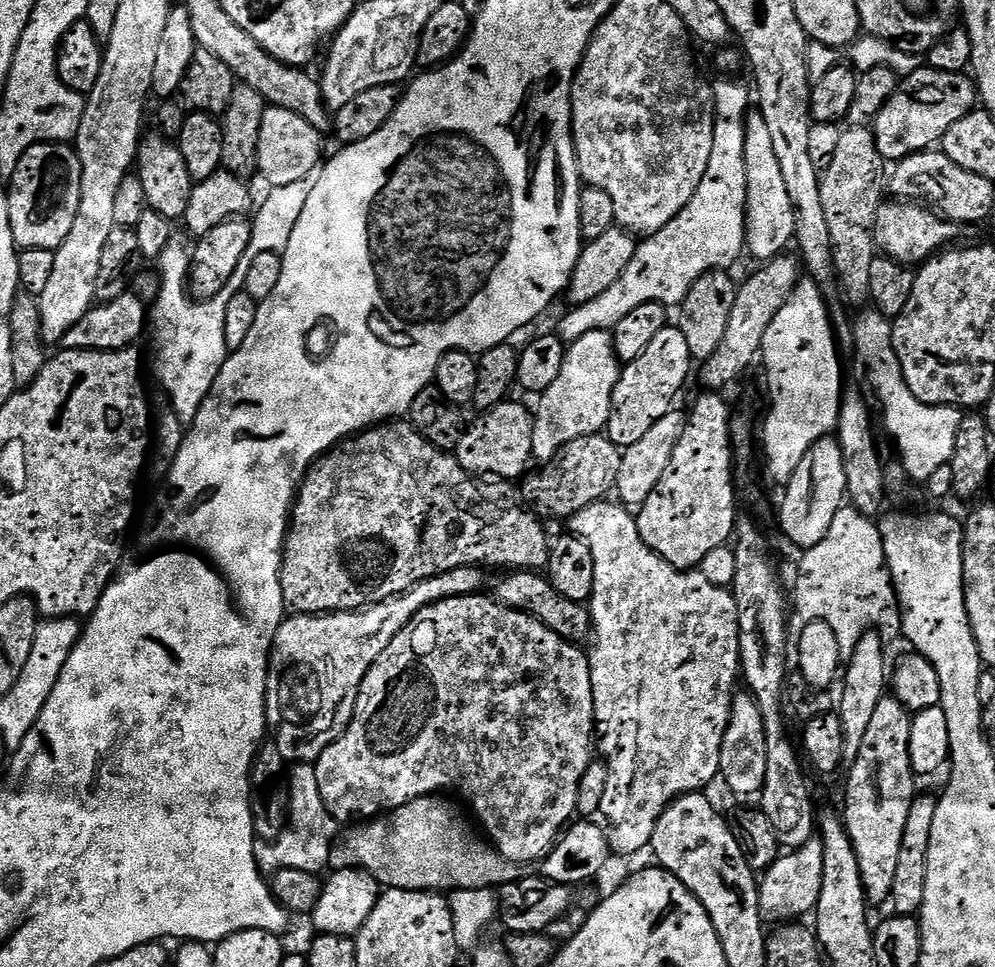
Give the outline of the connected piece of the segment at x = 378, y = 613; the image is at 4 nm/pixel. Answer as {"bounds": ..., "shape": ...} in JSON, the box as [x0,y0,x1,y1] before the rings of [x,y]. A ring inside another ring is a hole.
{"bounds":[276,565,485,729],"shape":[[[477,565],[458,567],[442,575],[431,576],[430,579],[415,581],[412,587],[402,594],[383,600],[380,604],[371,604],[369,608],[362,608],[358,612],[326,612],[319,616],[292,614],[280,623],[276,636],[280,640],[322,640],[322,656],[330,656],[330,664],[326,668],[338,668],[338,694],[346,696],[342,702],[342,712],[338,716],[338,726],[346,729],[352,721],[362,682],[370,666],[374,666],[374,662],[384,653],[386,646],[390,646],[394,637],[423,608],[442,600],[461,598],[460,596],[482,589],[483,572],[485,571]],[[340,674],[344,692],[340,692]]]}

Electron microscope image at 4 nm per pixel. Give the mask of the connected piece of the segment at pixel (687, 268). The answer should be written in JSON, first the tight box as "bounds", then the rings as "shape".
{"bounds":[554,80,750,345],"shape":[[[736,80],[715,81],[714,146],[710,150],[706,174],[702,174],[702,182],[698,182],[698,190],[694,190],[690,202],[670,223],[662,226],[662,230],[637,243],[634,258],[630,258],[620,280],[614,282],[610,291],[598,294],[598,298],[590,302],[575,305],[568,310],[572,312],[561,318],[554,332],[565,345],[599,328],[611,329],[622,322],[626,313],[643,304],[679,306],[690,286],[694,286],[702,274],[731,269],[731,264],[739,258],[746,245],[748,210],[748,174],[744,161],[744,129],[750,112],[748,92],[750,96],[750,88]]]}

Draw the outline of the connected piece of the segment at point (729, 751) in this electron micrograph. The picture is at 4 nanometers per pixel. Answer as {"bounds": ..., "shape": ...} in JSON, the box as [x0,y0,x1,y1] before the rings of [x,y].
{"bounds":[720,695,766,806],"shape":[[[733,695],[732,713],[720,751],[720,776],[740,806],[756,806],[766,782],[766,734],[757,697]]]}

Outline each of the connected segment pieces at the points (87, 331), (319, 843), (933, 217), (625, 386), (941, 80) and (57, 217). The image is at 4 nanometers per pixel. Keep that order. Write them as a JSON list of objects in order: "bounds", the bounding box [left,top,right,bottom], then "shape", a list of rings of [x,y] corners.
[{"bounds":[58,271,160,352],"shape":[[[141,271],[135,277],[135,290],[124,292],[114,298],[109,304],[97,303],[88,309],[88,313],[76,323],[73,328],[66,330],[66,334],[58,341],[59,347],[64,350],[87,350],[90,352],[118,352],[128,350],[144,332],[144,323],[148,320],[148,303],[155,301],[160,295],[160,277],[155,271]]]},{"bounds":[268,763,338,873],"shape":[[[293,763],[287,778],[288,825],[284,828],[283,834],[271,845],[272,853],[269,854],[268,860],[276,870],[293,868],[303,872],[323,873],[328,868],[330,850],[338,835],[338,821],[328,813],[322,802],[316,769],[311,763]]]},{"bounds":[874,202,961,266],"shape":[[[916,202],[881,203],[876,212],[874,235],[876,247],[887,259],[896,260],[905,266],[919,266],[932,259],[941,250],[947,249],[953,243],[961,225],[944,219],[943,216]]]},{"bounds":[606,327,694,450],"shape":[[[679,327],[663,328],[629,364],[623,365],[618,386],[614,386],[612,399],[612,413],[608,419],[606,435],[613,440],[616,447],[623,450],[634,446],[634,442],[642,442],[642,438],[665,416],[673,411],[676,395],[680,387],[688,380],[688,371],[694,368],[694,361],[690,354],[690,346],[686,346],[686,338],[682,338]]]},{"bounds":[876,66,978,162],"shape":[[[921,66],[917,72],[899,81],[896,93],[876,115],[876,149],[885,161],[891,162],[899,162],[913,152],[931,149],[943,141],[946,130],[950,130],[958,118],[966,118],[966,114],[973,111],[977,104],[978,89],[971,75]]]},{"bounds":[8,143,81,249],"shape":[[[71,143],[35,144],[25,150],[8,184],[10,226],[17,245],[21,249],[61,248],[74,230],[81,186],[80,156]]]}]

